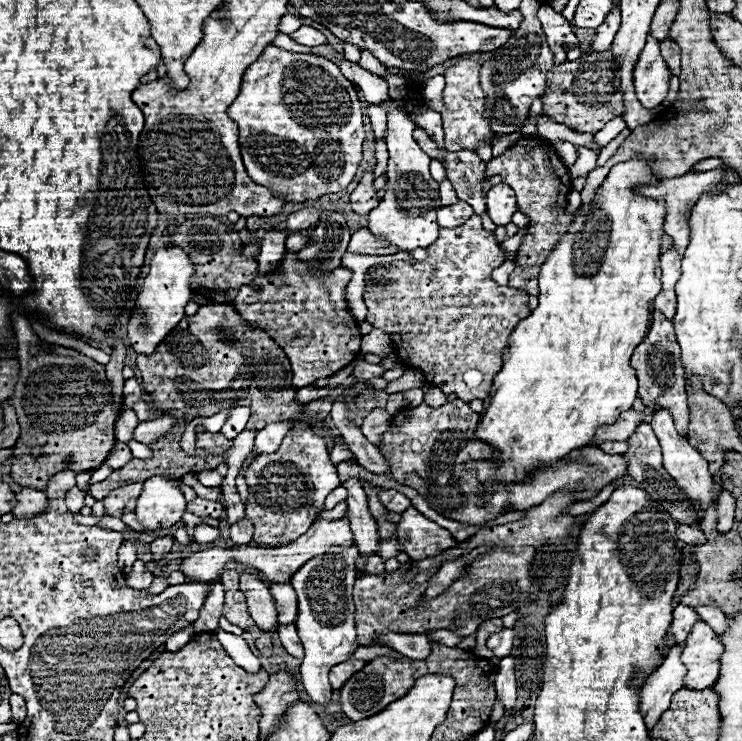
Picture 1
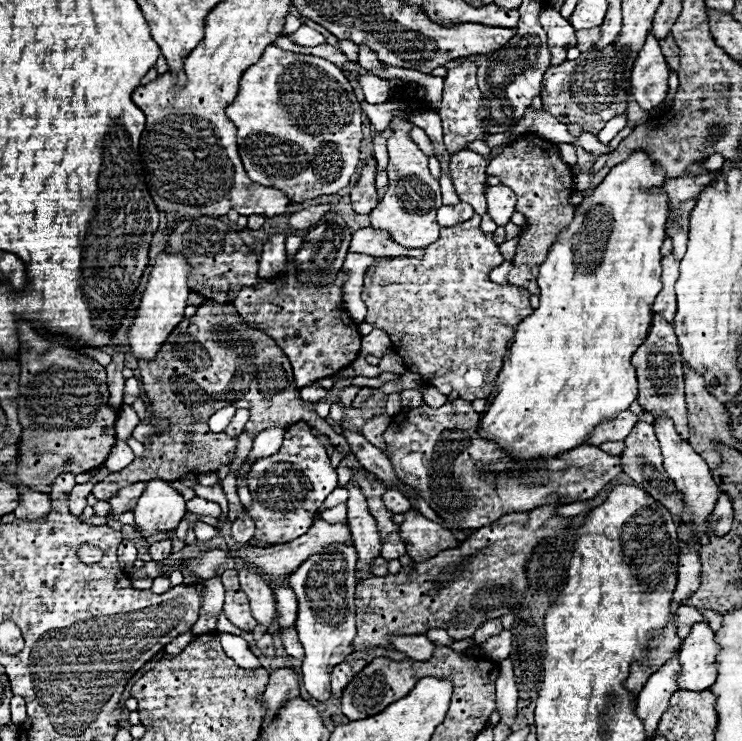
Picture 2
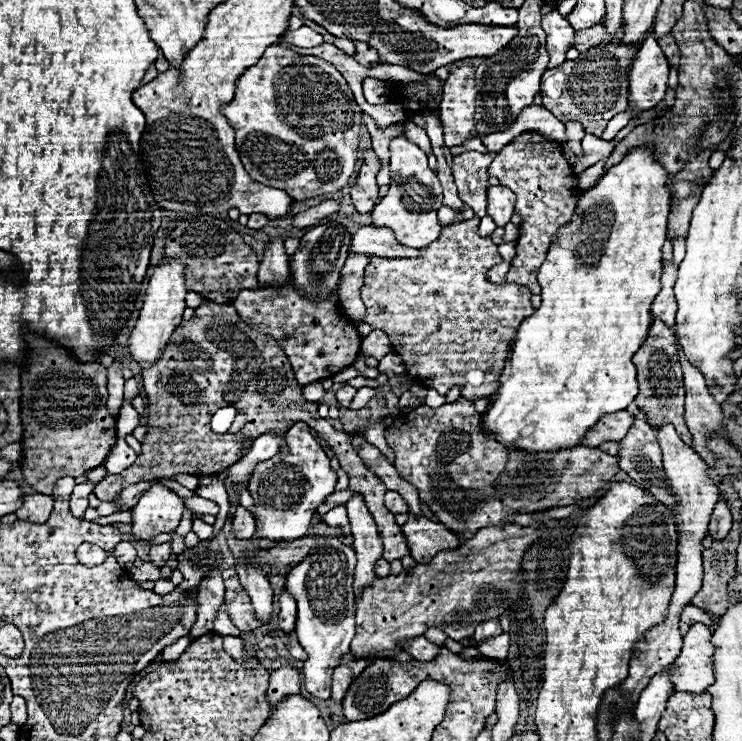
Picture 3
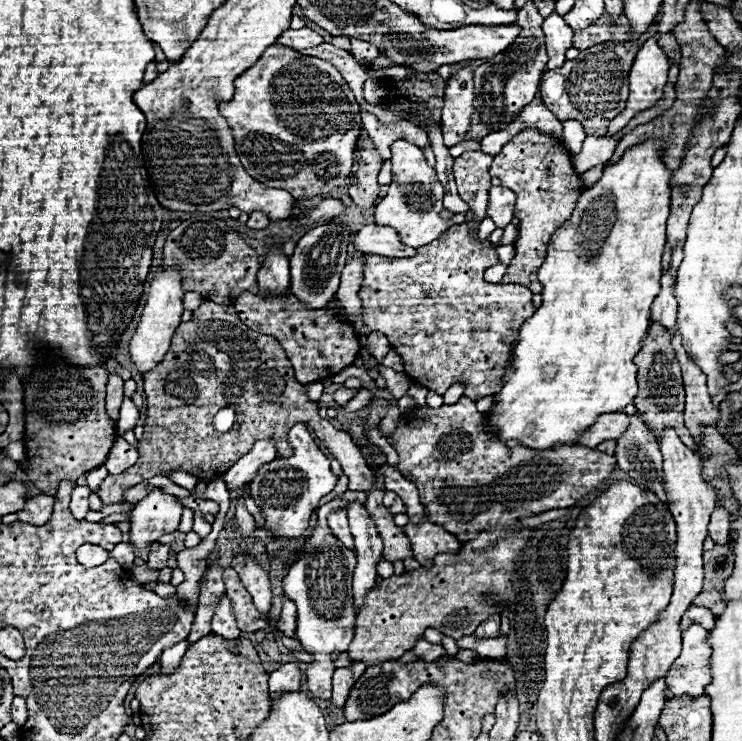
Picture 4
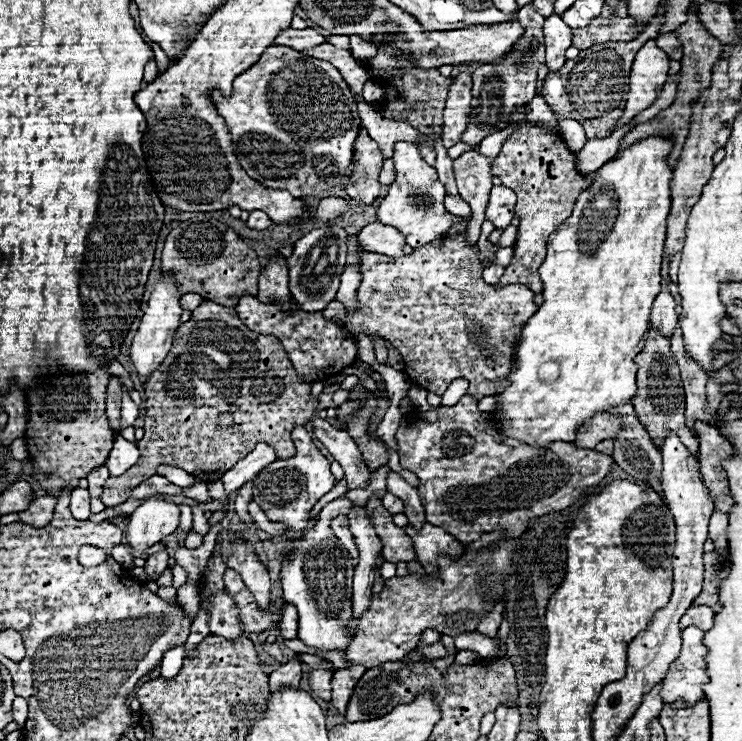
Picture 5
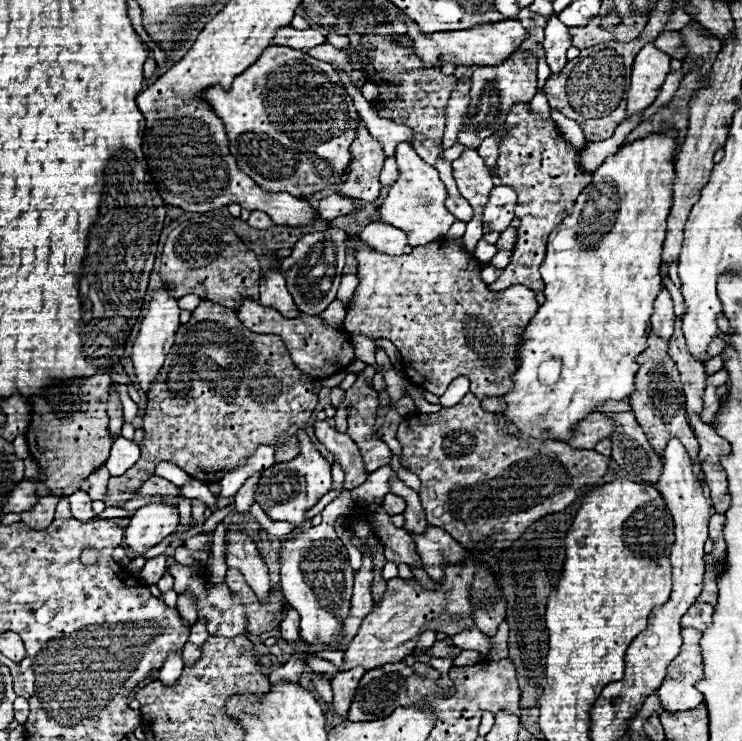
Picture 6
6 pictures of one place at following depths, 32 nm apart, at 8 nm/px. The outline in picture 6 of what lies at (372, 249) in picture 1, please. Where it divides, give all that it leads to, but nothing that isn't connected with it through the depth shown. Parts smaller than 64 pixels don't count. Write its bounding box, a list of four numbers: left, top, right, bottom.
[360,222,412,256]

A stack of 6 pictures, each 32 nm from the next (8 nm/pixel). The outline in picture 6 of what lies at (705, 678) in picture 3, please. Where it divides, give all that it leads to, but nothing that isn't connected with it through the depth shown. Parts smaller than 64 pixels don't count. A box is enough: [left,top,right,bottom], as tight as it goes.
[658,628,704,714]

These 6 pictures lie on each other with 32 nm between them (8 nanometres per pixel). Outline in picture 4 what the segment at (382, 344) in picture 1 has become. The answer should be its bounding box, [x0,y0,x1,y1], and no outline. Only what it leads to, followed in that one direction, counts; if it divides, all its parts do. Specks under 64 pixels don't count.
[368,334,388,362]

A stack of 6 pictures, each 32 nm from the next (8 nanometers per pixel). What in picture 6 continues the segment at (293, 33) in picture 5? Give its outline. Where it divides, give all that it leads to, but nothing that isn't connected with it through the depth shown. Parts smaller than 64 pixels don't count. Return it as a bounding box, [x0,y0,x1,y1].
[272,26,326,50]

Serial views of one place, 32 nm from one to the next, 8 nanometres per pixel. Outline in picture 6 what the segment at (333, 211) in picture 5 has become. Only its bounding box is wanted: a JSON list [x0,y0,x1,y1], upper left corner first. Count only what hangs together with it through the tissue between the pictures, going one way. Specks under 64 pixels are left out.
[318,194,366,220]

